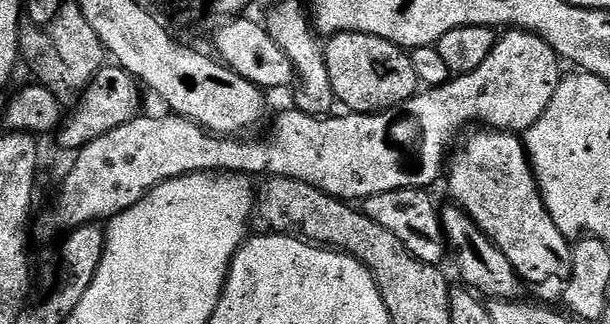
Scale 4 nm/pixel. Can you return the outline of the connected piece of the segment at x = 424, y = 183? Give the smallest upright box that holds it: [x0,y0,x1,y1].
[34,29,561,243]

